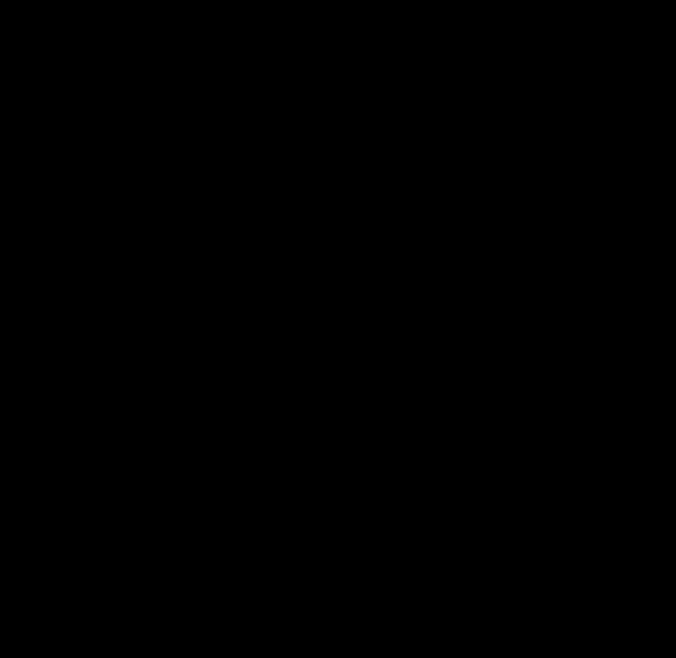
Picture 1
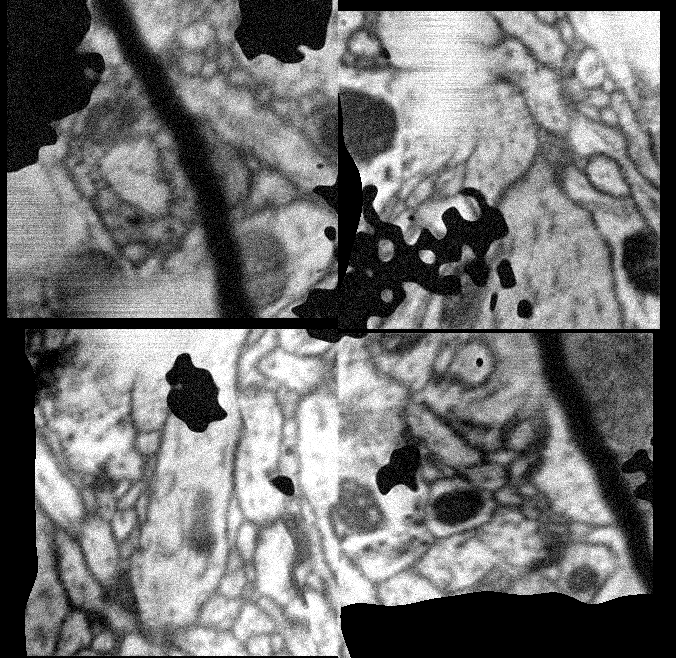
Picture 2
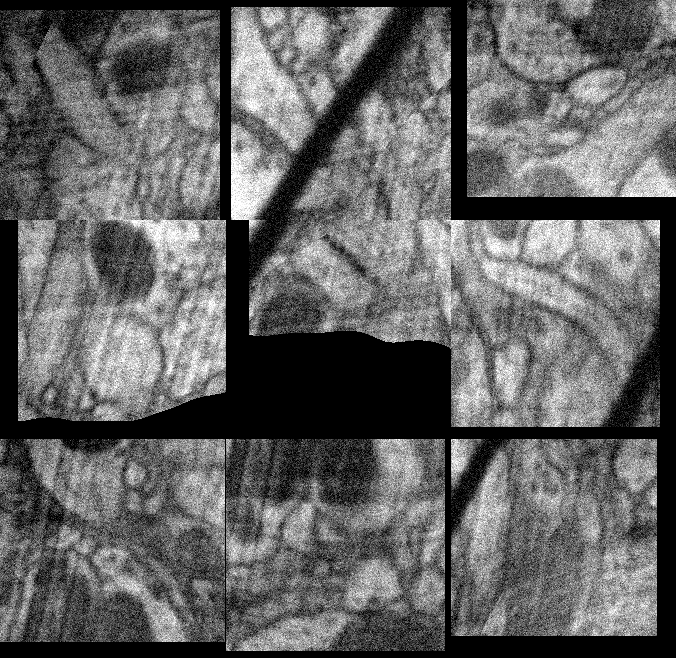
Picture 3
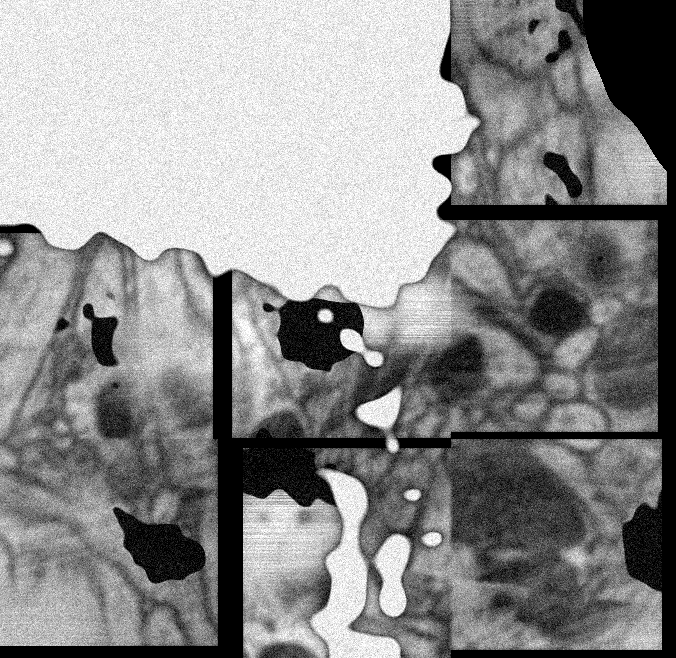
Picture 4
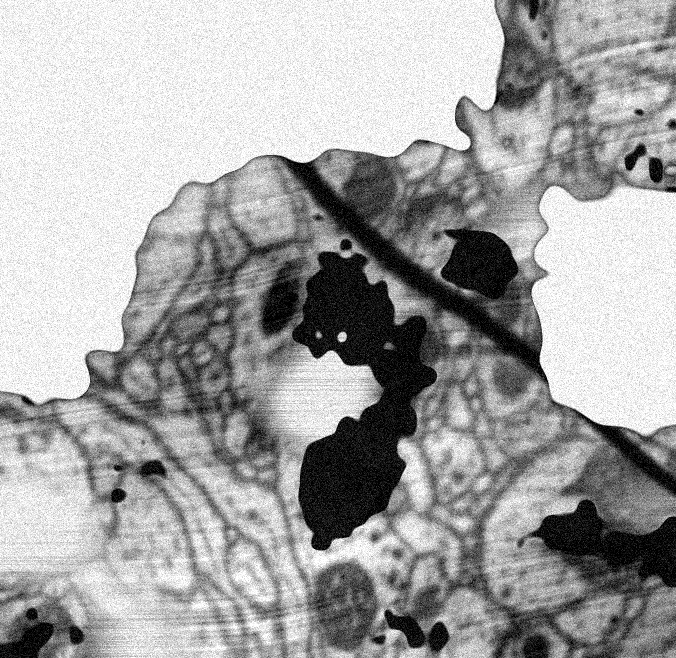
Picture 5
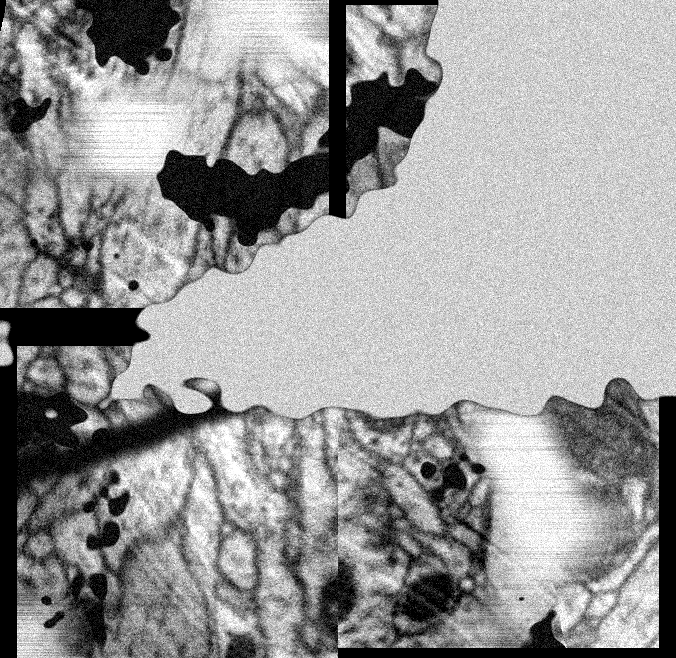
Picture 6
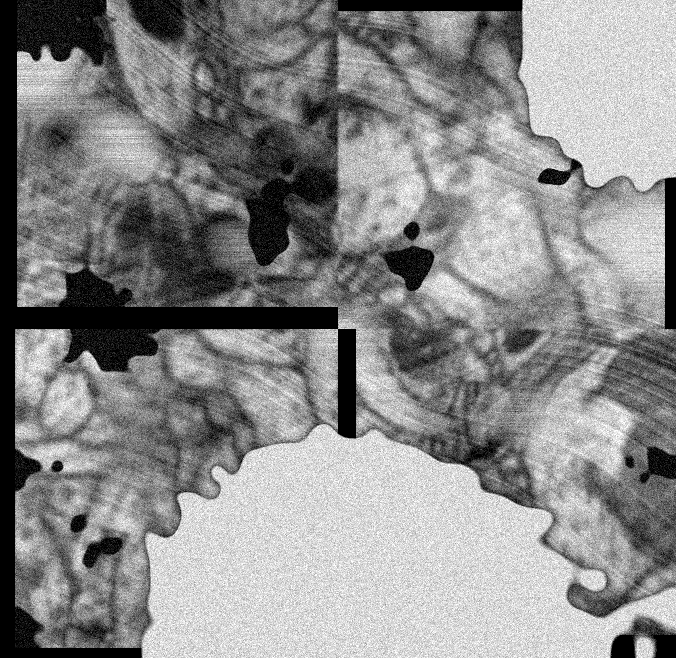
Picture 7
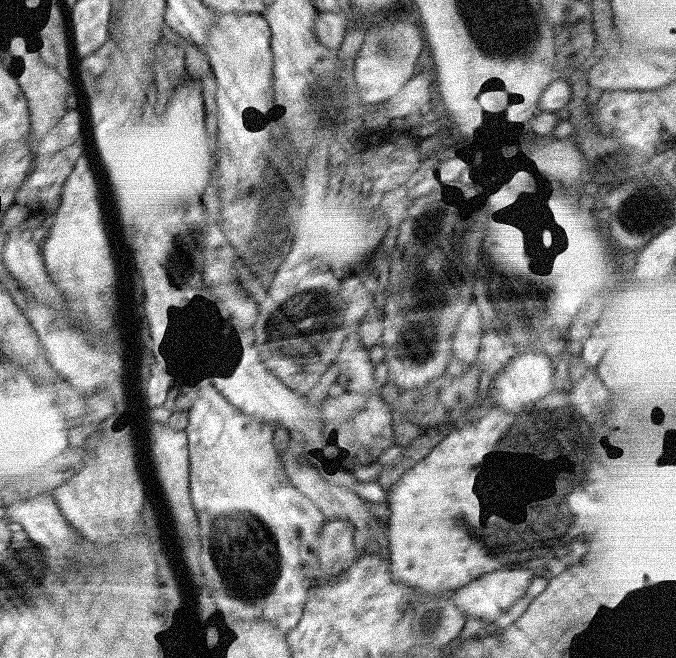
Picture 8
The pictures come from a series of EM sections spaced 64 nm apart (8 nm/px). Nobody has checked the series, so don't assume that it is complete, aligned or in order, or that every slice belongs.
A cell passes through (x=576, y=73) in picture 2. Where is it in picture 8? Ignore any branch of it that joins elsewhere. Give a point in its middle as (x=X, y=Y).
(x=160, y=383)

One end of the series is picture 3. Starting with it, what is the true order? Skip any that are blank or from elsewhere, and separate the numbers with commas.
3, 7, 8, 5, 4, 6, 2

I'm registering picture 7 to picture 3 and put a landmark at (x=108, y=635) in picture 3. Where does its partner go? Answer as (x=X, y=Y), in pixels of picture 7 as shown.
(x=208, y=255)

